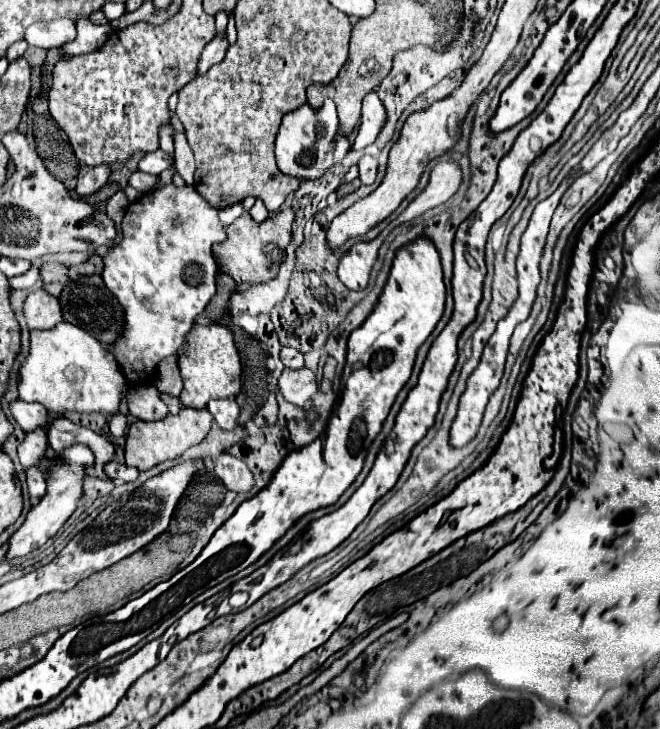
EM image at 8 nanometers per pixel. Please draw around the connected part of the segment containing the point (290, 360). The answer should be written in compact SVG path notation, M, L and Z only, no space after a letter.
M282 347L280 351L280 361L290 367L290 369L302 369L304 367L304 357L300 351L292 349L292 347Z

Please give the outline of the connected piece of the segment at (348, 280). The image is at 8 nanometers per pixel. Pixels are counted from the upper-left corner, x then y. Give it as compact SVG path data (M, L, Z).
M384 229L376 239L372 241L358 241L354 243L348 253L342 255L338 263L338 277L348 289L364 289L368 285L370 269L376 261L378 249L382 241L386 239L390 229Z

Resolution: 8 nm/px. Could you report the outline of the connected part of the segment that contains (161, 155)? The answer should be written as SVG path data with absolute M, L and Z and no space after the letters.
M156 149L152 153L146 153L138 161L138 171L148 173L148 175L160 175L168 165L170 165L170 157L162 149Z

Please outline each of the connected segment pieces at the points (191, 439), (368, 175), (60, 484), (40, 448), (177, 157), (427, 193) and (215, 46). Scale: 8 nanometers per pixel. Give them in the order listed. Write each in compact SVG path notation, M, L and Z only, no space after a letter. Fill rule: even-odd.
M182 407L178 415L168 415L160 421L134 421L126 435L126 465L138 471L148 471L158 463L180 457L188 447L198 445L210 431L212 415L206 409Z
M364 155L360 161L358 161L358 167L360 167L360 181L364 185L370 185L376 181L376 169L378 169L378 159L376 157L370 157L370 155Z
M74 443L68 449L60 451L56 459L50 461L50 469L46 475L46 493L44 497L40 497L40 503L34 505L28 515L26 521L20 525L20 529L10 537L10 549L6 553L6 559L12 557L24 557L28 553L32 553L34 549L42 547L50 537L54 537L58 533L58 529L68 521L68 517L76 511L78 501L84 493L84 477L86 477L86 469L94 465L94 453L88 445L84 443Z
M34 429L34 431L28 431L22 445L18 445L18 457L20 457L20 463L24 467L28 465L36 465L40 461L40 457L44 455L48 447L48 441L46 441L46 431L44 429Z
M174 133L174 165L176 171L182 175L186 185L194 184L195 159L192 149L186 143L184 133Z
M440 161L432 167L430 171L430 179L426 183L426 187L410 201L410 205L390 223L404 223L410 221L418 215L422 215L424 211L446 203L458 189L462 181L462 173L458 169L456 163L452 161Z
M216 35L214 41L210 41L210 43L204 47L202 55L200 55L198 69L196 69L196 77L206 75L210 67L218 65L218 63L224 59L226 49L228 49L228 41L226 41L226 37L218 37L218 35Z

